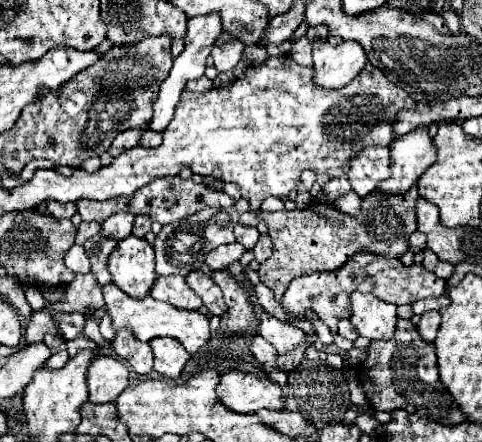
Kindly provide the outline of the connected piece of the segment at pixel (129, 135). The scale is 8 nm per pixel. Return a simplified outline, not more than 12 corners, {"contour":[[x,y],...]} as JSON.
{"contour":[[127,130],[115,136],[107,154],[115,158],[137,146],[143,130]]}

